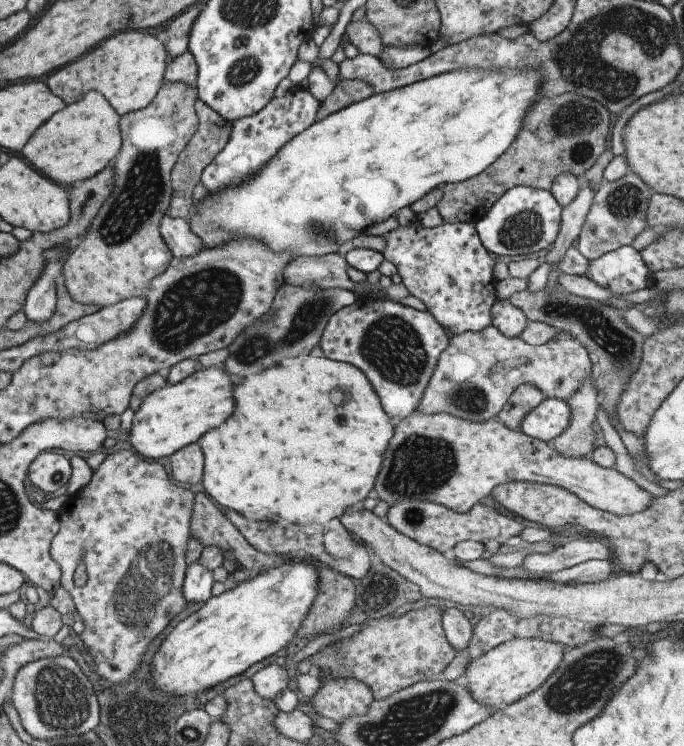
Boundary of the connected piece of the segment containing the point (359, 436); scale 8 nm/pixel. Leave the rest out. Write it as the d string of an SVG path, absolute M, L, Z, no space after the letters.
M309 354L289 357L273 364L271 368L265 368L261 372L245 376L241 382L233 386L233 416L229 416L223 424L204 432L197 440L203 455L202 484L205 492L212 501L223 508L237 512L245 520L250 522L276 522L282 521L288 524L321 525L322 522L338 518L351 506L360 504L372 490L379 467L388 447L389 439L393 434L393 428L389 424L389 416L381 408L380 400L377 400L376 392L365 380L358 368L353 365L328 359L327 357L313 357Z

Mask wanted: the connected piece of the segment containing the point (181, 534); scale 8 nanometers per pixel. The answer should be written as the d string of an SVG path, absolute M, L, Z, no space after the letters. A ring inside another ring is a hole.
M126 448L106 454L99 467L92 472L89 482L81 491L69 495L57 512L59 529L56 536L51 539L49 554L60 568L58 584L69 593L77 614L83 619L81 622L84 624L84 629L80 632L79 638L85 648L89 662L95 665L96 673L109 680L109 682L125 682L135 672L141 658L145 656L145 650L147 650L149 642L157 636L157 632L161 632L167 626L167 622L171 618L183 610L187 603L182 595L182 582L186 571L184 556L187 540L190 539L189 520L192 514L193 500L194 494L189 490L169 482L167 472L165 472L163 466L153 462L149 463L149 461L146 462L141 455L133 452L131 448L130 450ZM79 562L85 566L85 578L87 578L85 584L81 587L73 584L73 572L77 570Z

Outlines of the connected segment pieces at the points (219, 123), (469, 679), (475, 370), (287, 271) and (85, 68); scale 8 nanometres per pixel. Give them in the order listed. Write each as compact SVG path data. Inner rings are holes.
M197 98L194 111L198 120L197 128L185 148L181 150L173 168L170 170L171 196L167 214L173 218L186 219L193 211L191 192L193 186L199 181L201 171L209 164L210 160L225 146L230 133L230 121L221 118L214 110L211 110L204 102Z
M511 639L469 659L459 682L474 701L480 701L494 712L539 688L559 666L564 650L562 644L542 639Z
M489 324L483 331L465 331L448 338L447 348L439 355L415 412L428 415L447 413L466 421L484 422L496 417L519 385L533 385L544 399L567 401L570 394L590 378L591 371L588 350L571 333L557 331L545 344L528 345L517 337L503 336Z
M335 252L325 256L299 256L285 265L283 282L288 285L321 285L322 287L339 287L348 291L357 288L345 272L347 264Z
M139 30L119 32L109 40L103 40L95 50L87 52L79 60L67 64L63 68L63 76L61 68L51 72L45 84L65 104L79 100L87 90L97 90L105 97L109 106L121 116L142 109L153 100L158 88L165 82L165 51L164 45L151 34ZM61 82L63 82L63 92L61 92Z

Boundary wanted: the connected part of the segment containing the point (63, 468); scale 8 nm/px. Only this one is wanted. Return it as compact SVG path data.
M44 450L29 463L27 470L31 484L48 496L70 479L70 462L53 450Z

